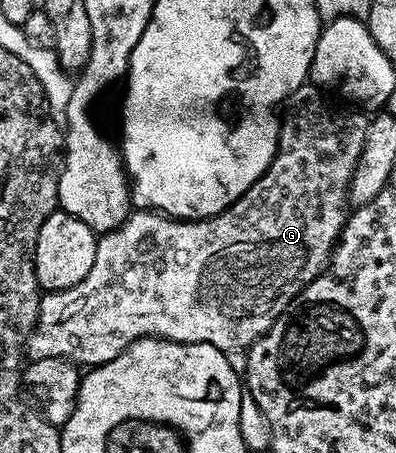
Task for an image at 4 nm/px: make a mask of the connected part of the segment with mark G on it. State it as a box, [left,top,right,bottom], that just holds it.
[27,84,369,368]

